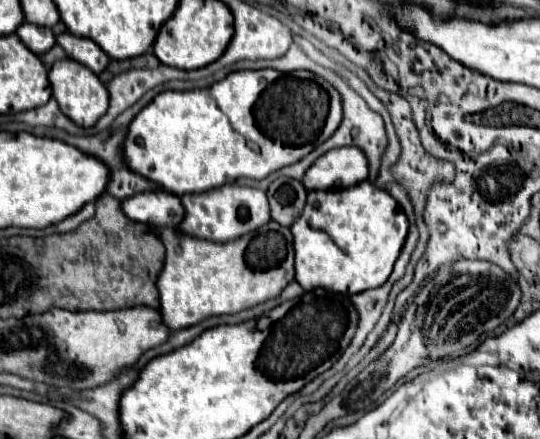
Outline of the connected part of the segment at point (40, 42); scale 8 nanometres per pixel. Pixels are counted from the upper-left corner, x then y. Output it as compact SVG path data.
M22 23L16 31L16 35L20 37L20 41L34 53L34 55L44 55L46 51L50 51L56 43L52 29L48 27L34 27L30 23Z

